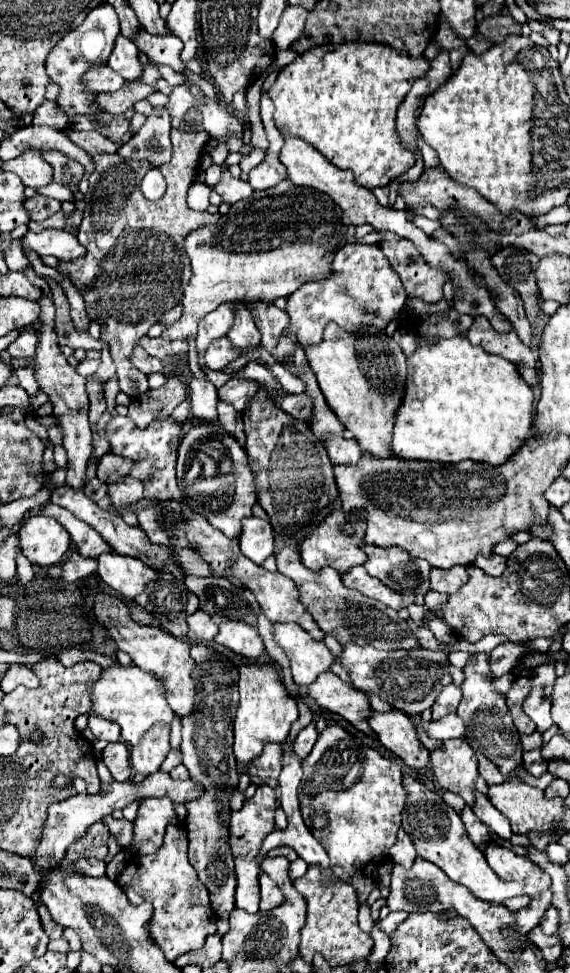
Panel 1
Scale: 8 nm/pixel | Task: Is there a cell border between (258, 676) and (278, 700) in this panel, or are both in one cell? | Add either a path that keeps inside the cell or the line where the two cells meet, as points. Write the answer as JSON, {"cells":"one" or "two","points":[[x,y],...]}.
{"cells":"one","points":[[268,688]]}

